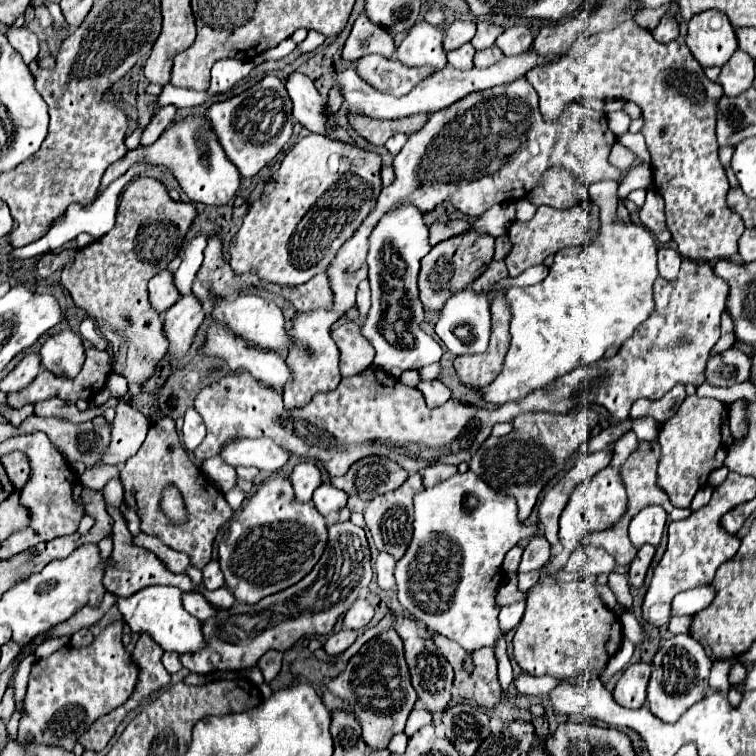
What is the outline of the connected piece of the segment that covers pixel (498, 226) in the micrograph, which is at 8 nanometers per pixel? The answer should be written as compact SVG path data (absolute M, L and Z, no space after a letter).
M499 204L489 208L483 216L473 222L473 230L489 236L501 236L515 220L515 204Z

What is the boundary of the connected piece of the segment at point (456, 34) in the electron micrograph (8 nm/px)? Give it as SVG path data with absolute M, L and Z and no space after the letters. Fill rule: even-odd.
M457 20L457 22L449 24L449 28L447 28L445 38L443 38L443 48L445 50L455 50L461 44L469 42L473 36L475 36L475 22Z

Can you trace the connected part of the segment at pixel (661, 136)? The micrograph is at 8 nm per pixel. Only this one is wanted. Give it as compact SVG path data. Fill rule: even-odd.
M633 20L623 22L621 26L597 32L587 38L581 46L571 50L565 58L535 68L527 74L529 84L539 94L541 114L547 122L553 122L567 104L577 98L597 98L597 100L625 100L635 102L641 108L645 120L641 134L645 136L647 148L653 158L653 186L665 200L665 222L673 234L677 252L683 258L691 260L713 260L713 258L733 258L737 254L737 240L741 238L745 226L741 216L727 208L725 196L729 182L725 168L717 158L717 138L715 138L715 118L717 102L723 94L723 88L717 82L711 82L701 64L693 58L687 44L679 38L667 44L657 42L649 30L637 26Z

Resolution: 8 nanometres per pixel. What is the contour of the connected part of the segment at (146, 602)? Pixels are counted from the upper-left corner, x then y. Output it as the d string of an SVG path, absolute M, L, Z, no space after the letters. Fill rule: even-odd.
M147 586L129 598L117 600L117 608L133 634L149 634L165 652L195 652L203 646L201 624L181 604L181 590L173 586Z

